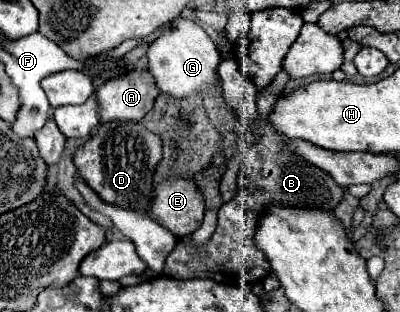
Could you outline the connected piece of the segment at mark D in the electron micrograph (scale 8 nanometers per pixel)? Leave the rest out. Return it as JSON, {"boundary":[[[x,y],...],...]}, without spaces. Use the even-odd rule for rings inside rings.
{"boundary":[[[102,123],[92,133],[92,137],[74,151],[74,165],[78,175],[104,203],[118,205],[124,209],[134,209],[140,211],[142,215],[148,215],[146,211],[154,201],[154,173],[160,159],[162,159],[162,141],[158,135],[142,127],[142,123]]]}

